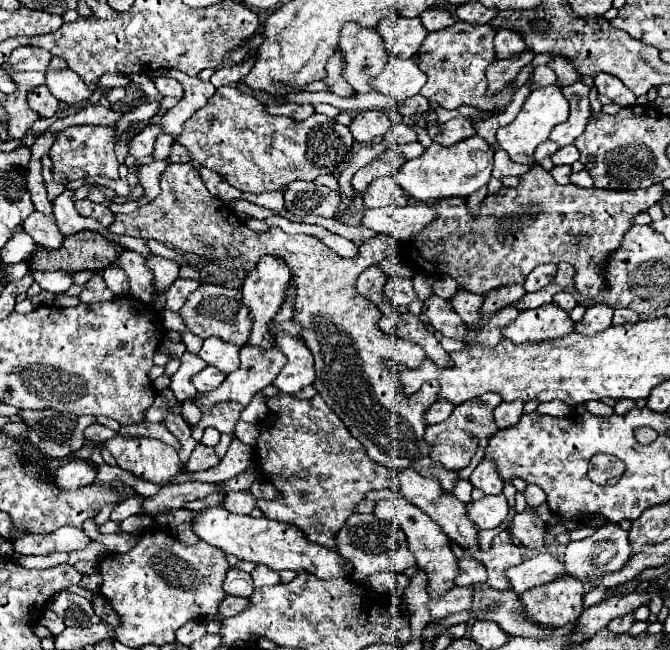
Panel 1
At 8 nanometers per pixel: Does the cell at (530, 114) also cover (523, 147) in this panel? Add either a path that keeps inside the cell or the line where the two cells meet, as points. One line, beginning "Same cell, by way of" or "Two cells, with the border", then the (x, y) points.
Same cell, by way of (528, 131)

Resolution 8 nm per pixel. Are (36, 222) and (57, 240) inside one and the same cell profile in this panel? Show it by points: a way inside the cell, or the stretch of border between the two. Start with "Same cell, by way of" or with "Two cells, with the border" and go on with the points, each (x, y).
Same cell, by way of (49, 228)

